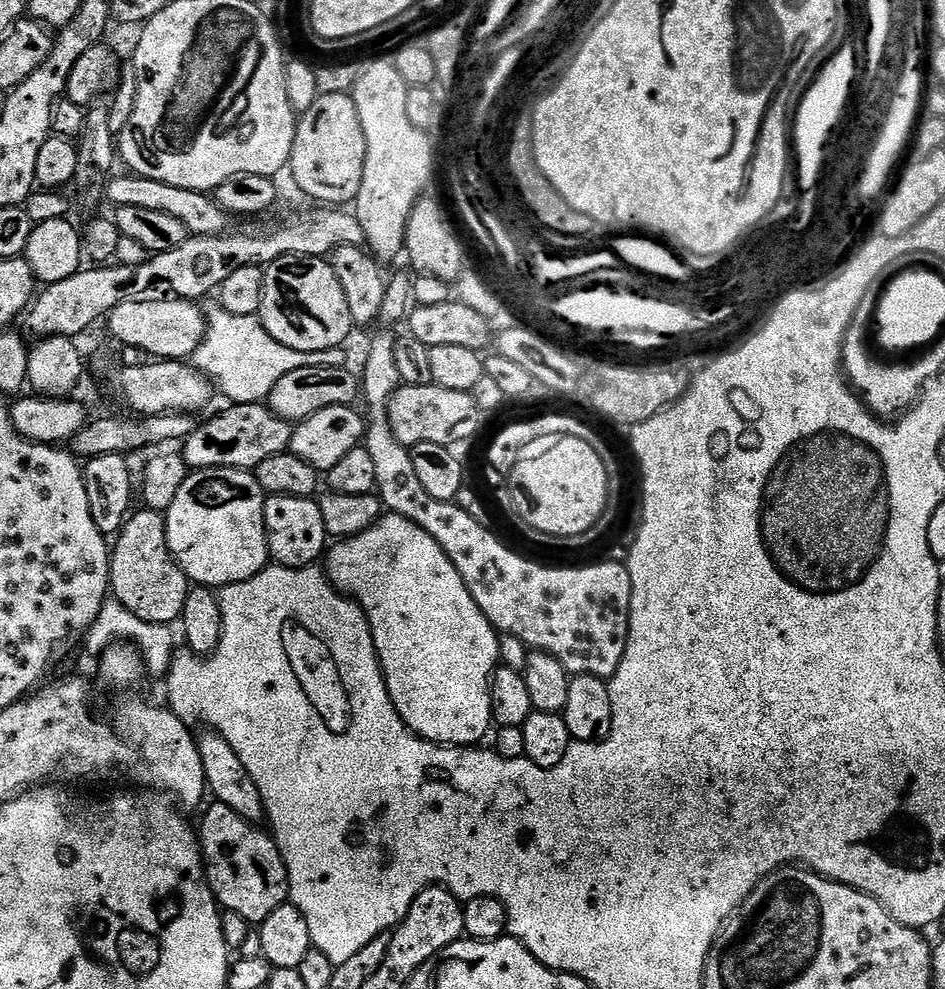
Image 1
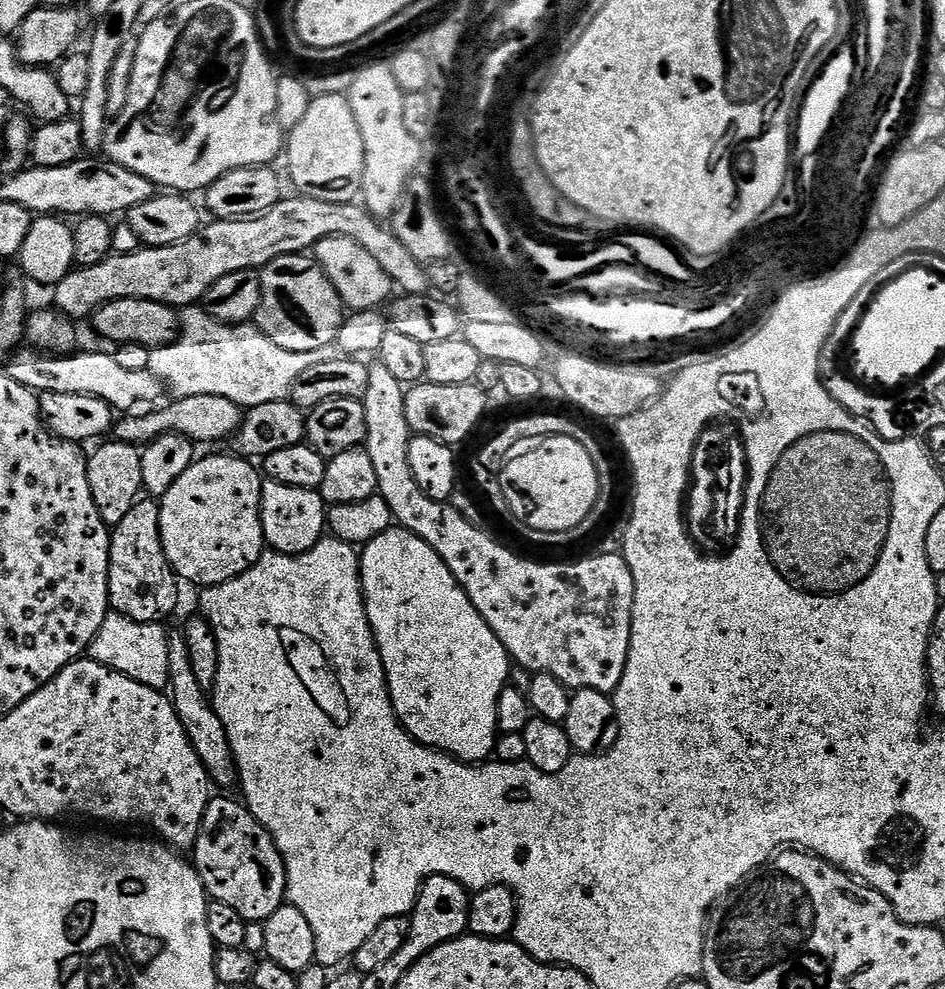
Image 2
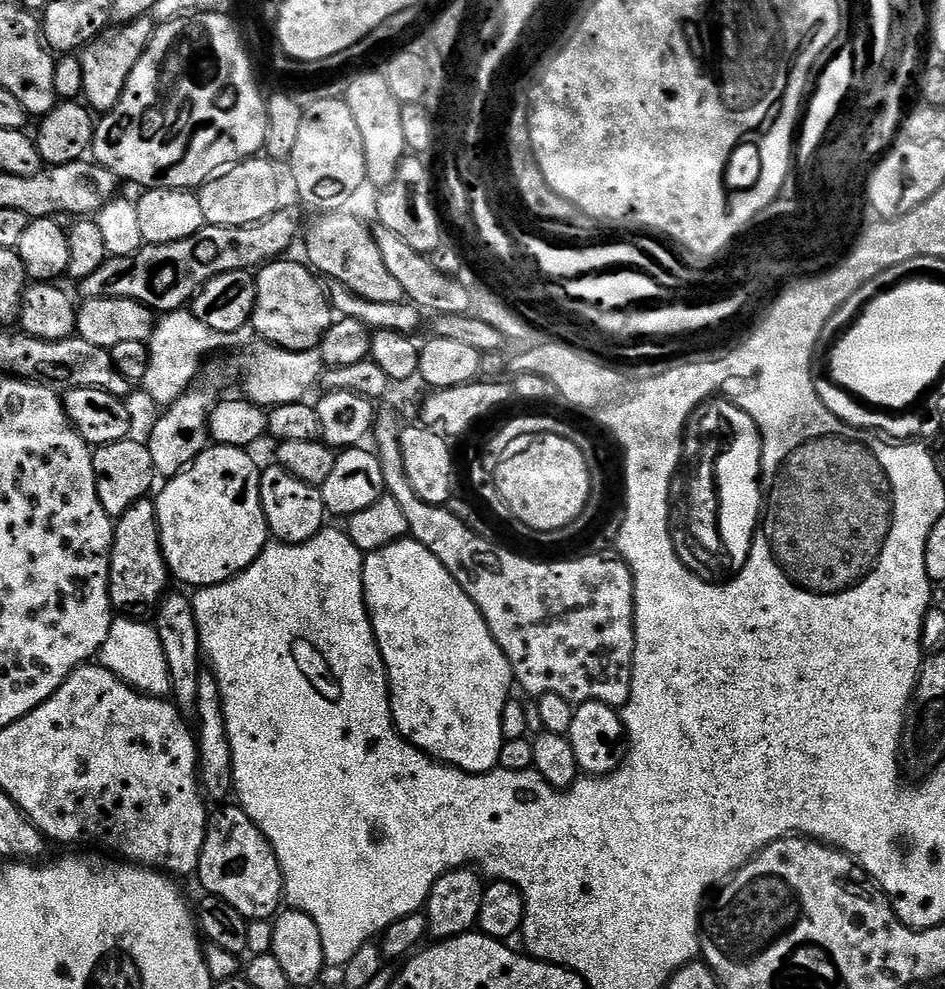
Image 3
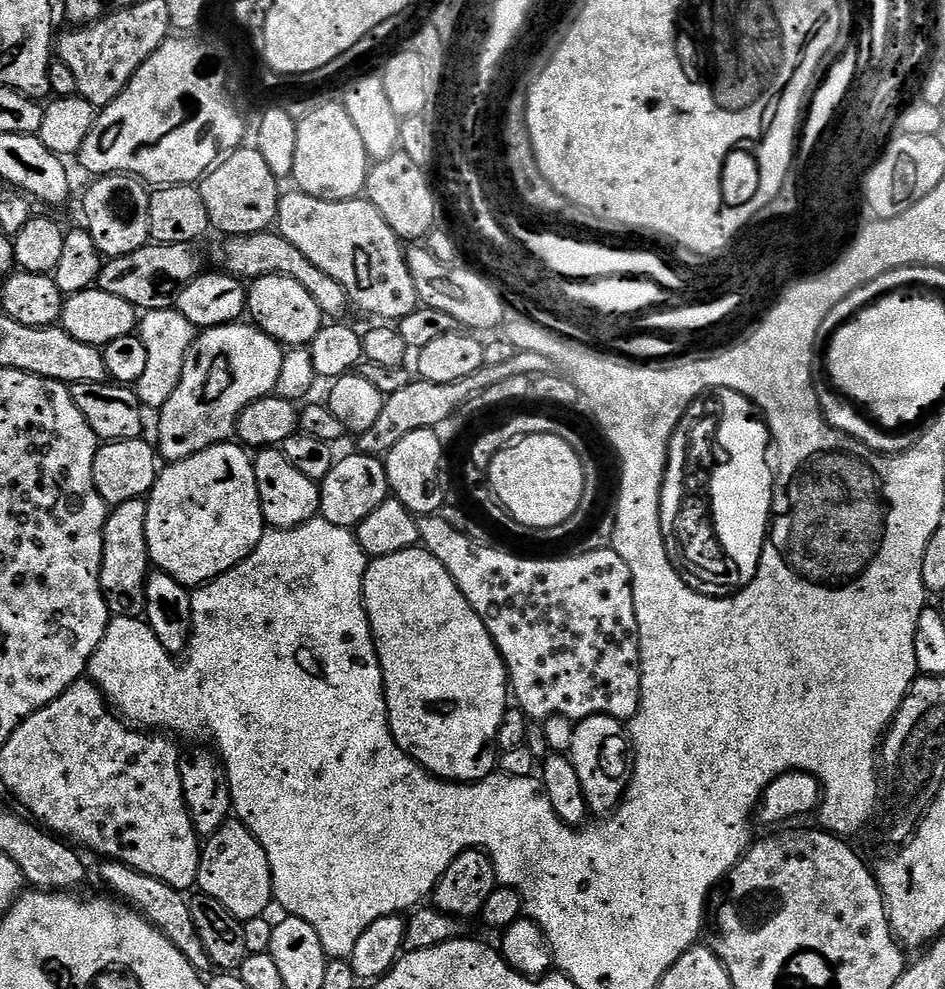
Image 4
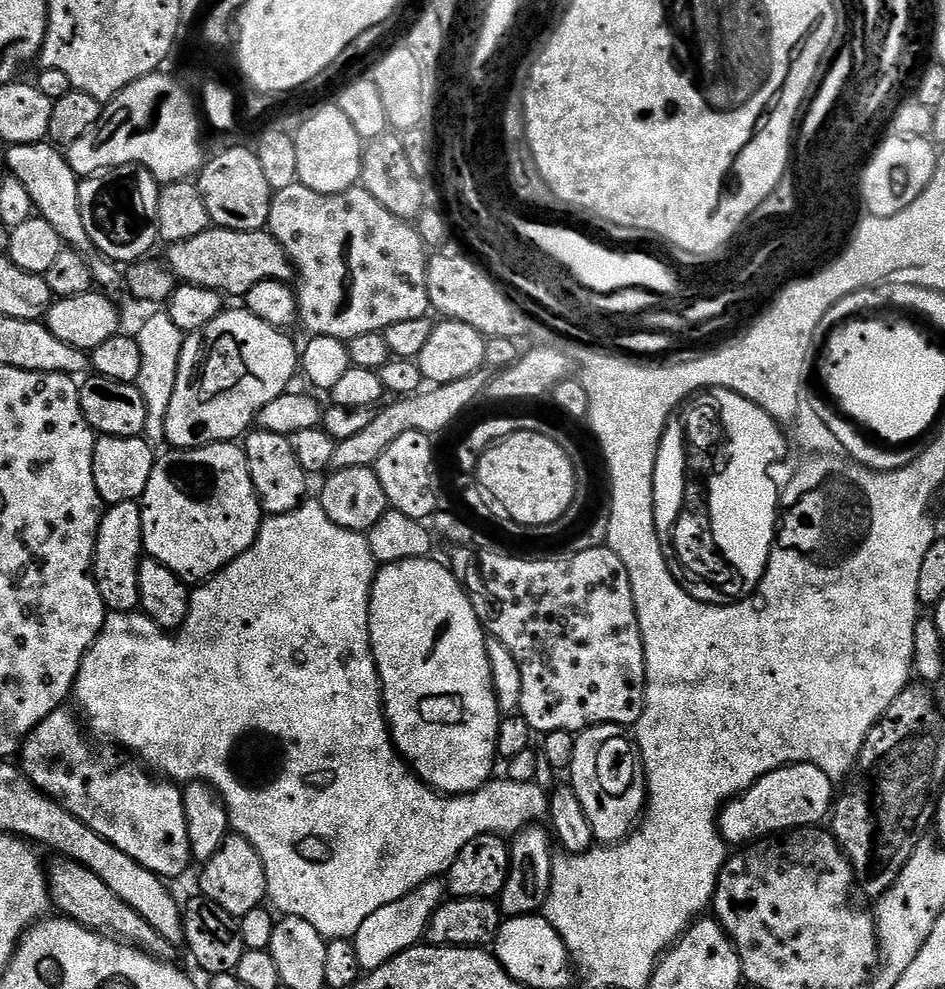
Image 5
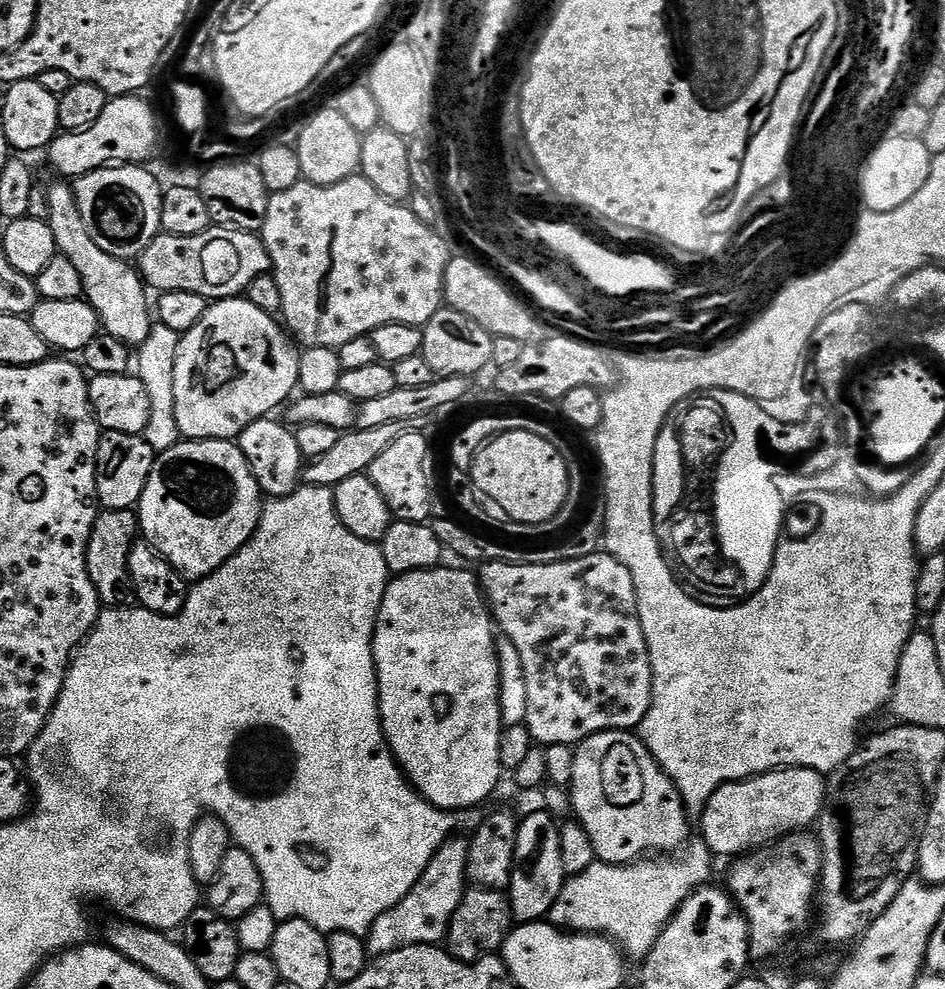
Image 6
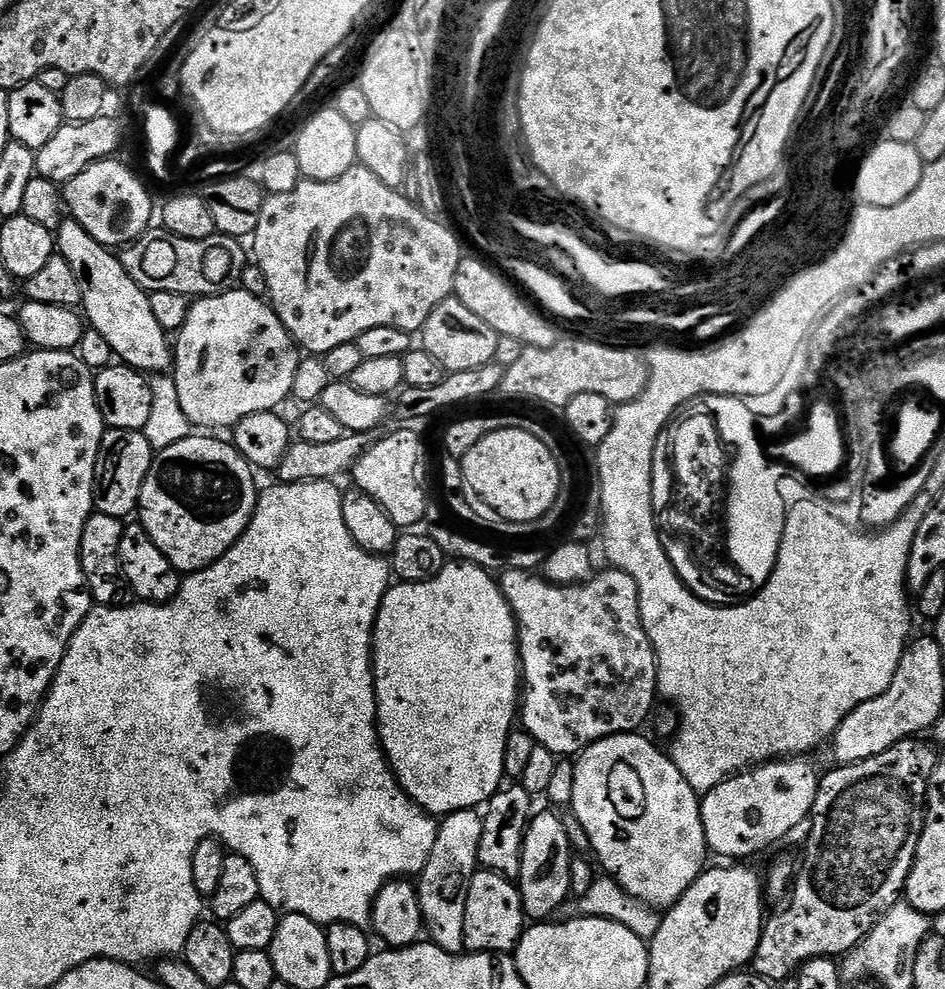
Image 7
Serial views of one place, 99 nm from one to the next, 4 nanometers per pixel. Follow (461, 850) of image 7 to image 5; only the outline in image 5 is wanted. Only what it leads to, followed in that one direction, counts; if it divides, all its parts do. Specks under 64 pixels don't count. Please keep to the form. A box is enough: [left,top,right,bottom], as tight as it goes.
[351,878,445,973]

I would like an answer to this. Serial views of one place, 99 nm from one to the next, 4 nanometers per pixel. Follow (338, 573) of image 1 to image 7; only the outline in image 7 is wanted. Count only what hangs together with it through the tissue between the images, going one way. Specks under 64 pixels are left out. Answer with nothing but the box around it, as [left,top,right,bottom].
[372,560,522,818]

